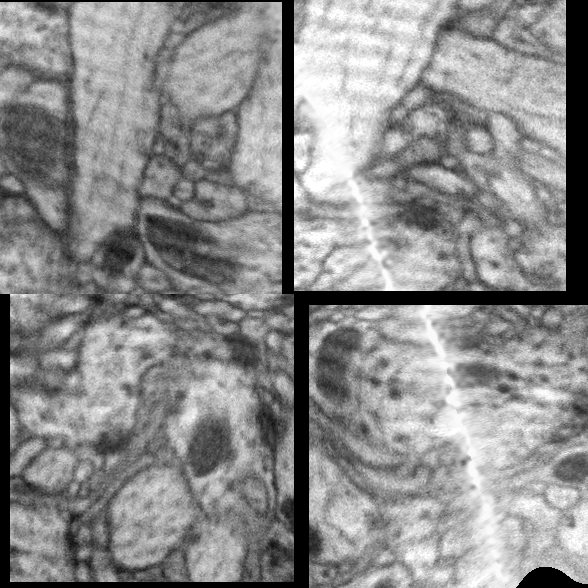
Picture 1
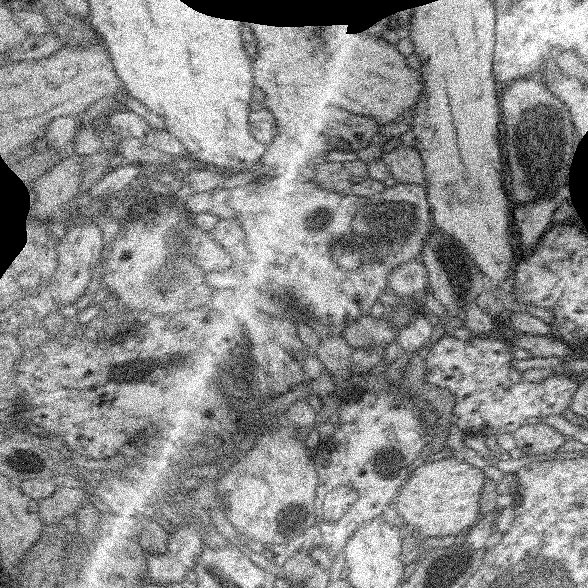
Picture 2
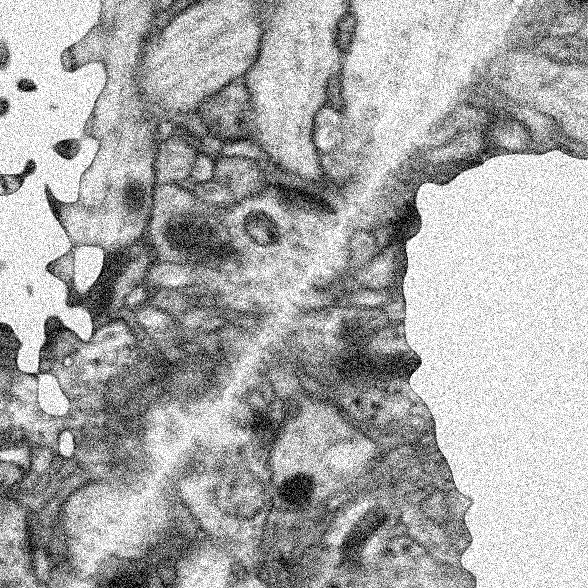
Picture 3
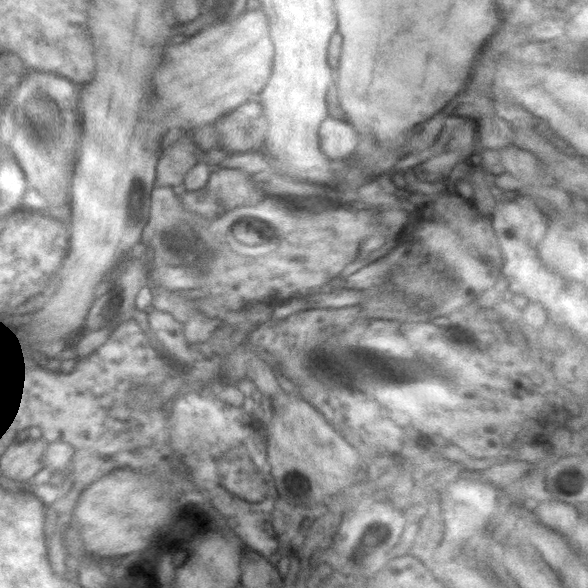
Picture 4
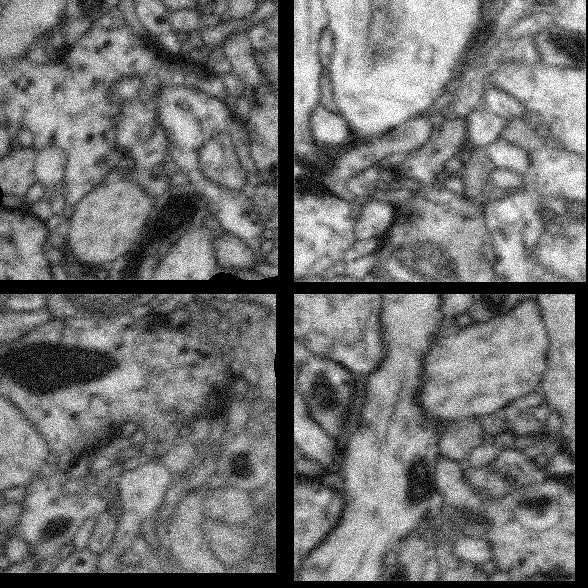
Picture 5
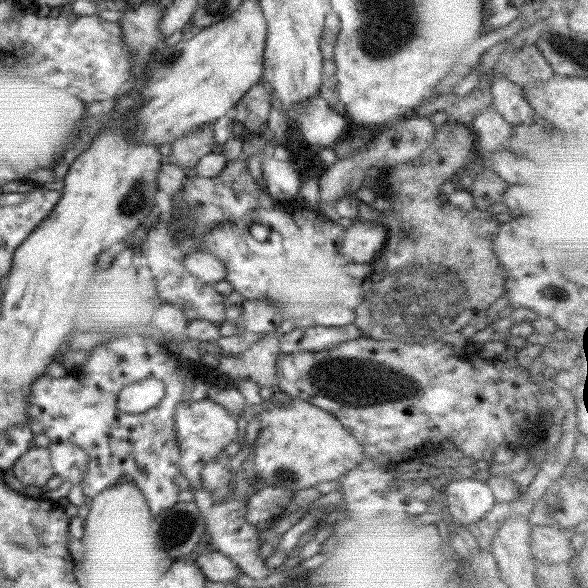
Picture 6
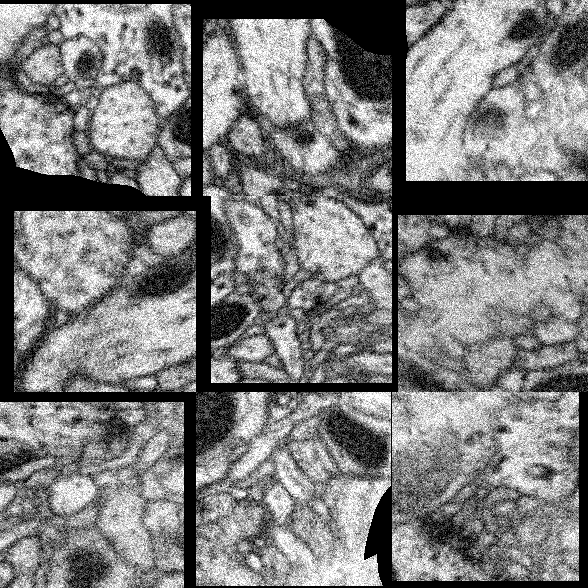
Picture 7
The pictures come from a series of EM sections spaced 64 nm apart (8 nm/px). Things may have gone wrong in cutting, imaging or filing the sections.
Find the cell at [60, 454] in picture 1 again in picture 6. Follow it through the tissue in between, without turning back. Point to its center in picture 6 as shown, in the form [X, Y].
[32, 469]

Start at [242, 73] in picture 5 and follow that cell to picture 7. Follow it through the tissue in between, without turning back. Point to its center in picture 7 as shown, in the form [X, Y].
[482, 364]

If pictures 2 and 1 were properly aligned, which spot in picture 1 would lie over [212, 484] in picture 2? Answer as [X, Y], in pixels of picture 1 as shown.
[383, 503]

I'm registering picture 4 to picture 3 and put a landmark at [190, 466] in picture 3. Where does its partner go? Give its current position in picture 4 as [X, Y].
[201, 459]

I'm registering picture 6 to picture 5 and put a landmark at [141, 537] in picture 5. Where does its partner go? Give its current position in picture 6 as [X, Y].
[468, 551]

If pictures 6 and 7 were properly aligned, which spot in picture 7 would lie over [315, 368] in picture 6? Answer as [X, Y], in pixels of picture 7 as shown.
[547, 390]

